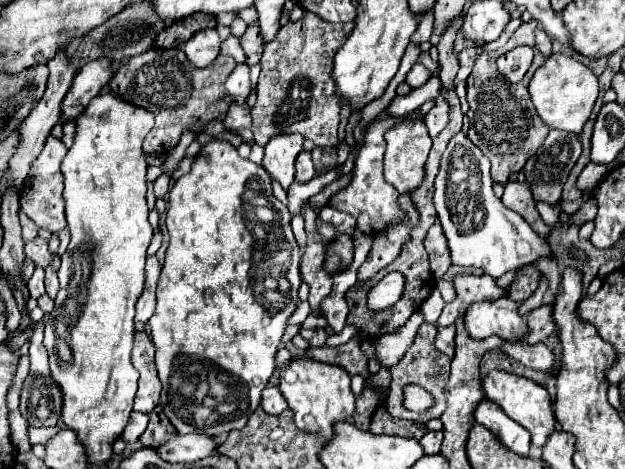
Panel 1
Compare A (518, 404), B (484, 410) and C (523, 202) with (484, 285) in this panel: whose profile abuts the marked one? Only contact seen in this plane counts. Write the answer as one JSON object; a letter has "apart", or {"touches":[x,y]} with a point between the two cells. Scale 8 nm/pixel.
{"A":"apart","B":"apart","C":"apart"}

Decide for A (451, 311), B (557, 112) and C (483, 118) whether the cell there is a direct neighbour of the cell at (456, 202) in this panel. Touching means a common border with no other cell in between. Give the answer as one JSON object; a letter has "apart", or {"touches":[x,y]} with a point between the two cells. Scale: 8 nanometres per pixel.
{"A":"apart","B":"apart","C":{"touches":[482,153]}}

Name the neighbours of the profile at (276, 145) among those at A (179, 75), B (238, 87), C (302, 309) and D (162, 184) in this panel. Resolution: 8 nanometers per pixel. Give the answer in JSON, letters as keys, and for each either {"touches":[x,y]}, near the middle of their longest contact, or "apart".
{"A":"apart","B":"apart","C":"apart","D":"apart"}

